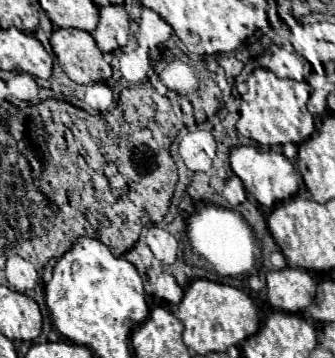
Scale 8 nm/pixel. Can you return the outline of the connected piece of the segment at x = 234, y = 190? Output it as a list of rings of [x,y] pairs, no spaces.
[[[232,175],[230,179],[226,179],[222,193],[224,193],[224,199],[226,199],[230,205],[240,205],[240,203],[246,201],[244,185],[242,185],[242,181],[240,181],[236,175]]]

